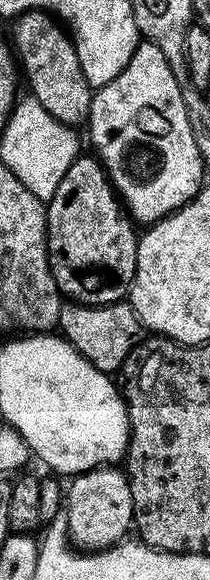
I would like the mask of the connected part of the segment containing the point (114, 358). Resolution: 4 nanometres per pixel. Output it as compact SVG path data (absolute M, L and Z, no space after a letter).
M68 301L60 308L58 331L78 354L86 357L90 365L94 365L94 369L113 373L112 371L119 372L123 368L126 357L141 338L142 324L128 301L101 307L88 307L84 303Z

